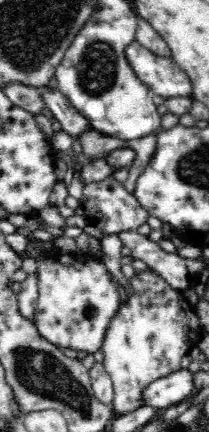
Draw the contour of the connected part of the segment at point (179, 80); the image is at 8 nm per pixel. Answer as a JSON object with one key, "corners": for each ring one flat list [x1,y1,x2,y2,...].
{"corners":[[137,41,131,42,125,53,138,79,155,94,164,99,192,96,190,77,171,57,157,55]]}

